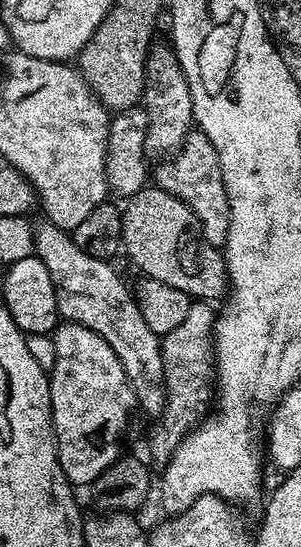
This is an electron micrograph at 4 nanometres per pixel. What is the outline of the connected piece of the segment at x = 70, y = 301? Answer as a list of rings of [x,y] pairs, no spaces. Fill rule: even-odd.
[[[42,219],[33,229],[33,250],[47,266],[57,295],[57,314],[62,321],[87,326],[95,330],[123,362],[123,370],[133,387],[137,408],[153,418],[160,417],[165,408],[165,375],[159,337],[147,326],[137,305],[137,297],[123,281],[110,261],[91,258],[75,246],[66,229],[56,228],[51,221]]]

